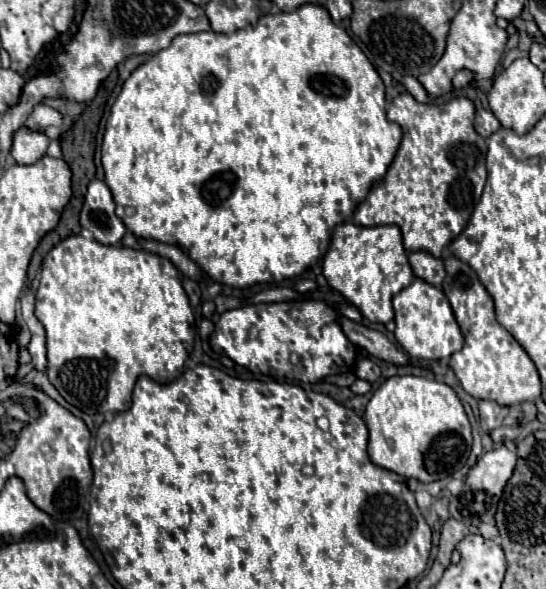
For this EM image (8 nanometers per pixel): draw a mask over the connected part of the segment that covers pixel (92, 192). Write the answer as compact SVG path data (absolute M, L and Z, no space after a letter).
M93 180L89 184L89 192L81 208L81 226L91 230L95 240L101 244L117 244L125 234L123 222L115 216L111 190L101 180Z

